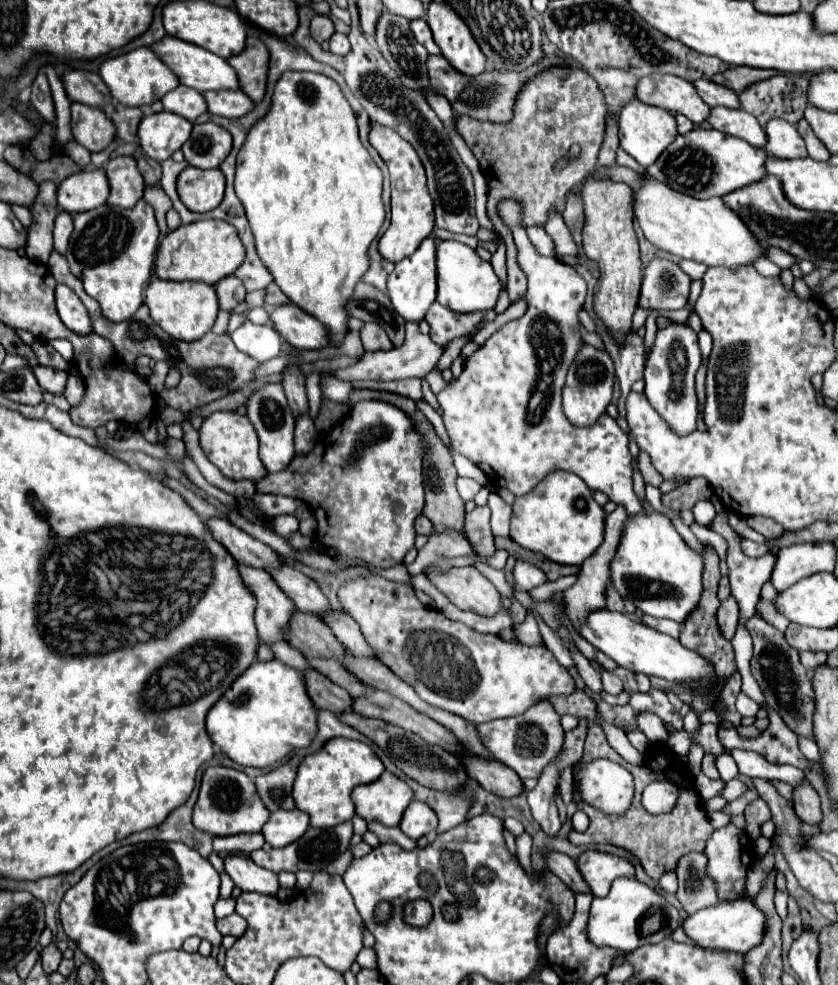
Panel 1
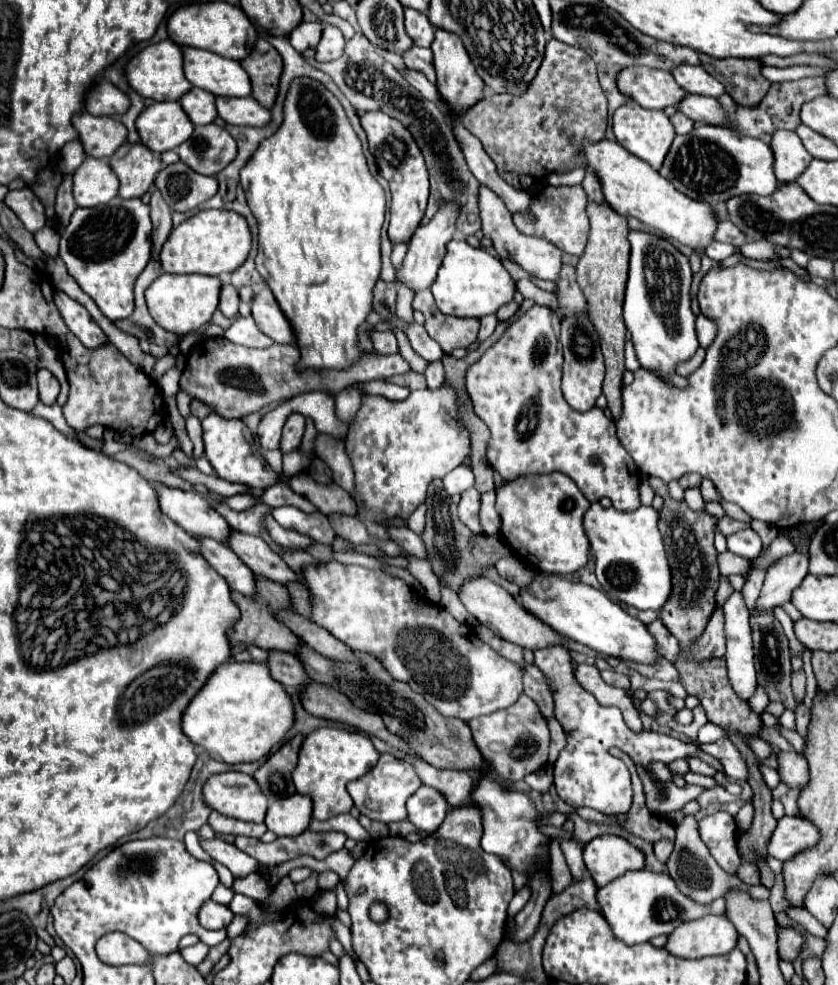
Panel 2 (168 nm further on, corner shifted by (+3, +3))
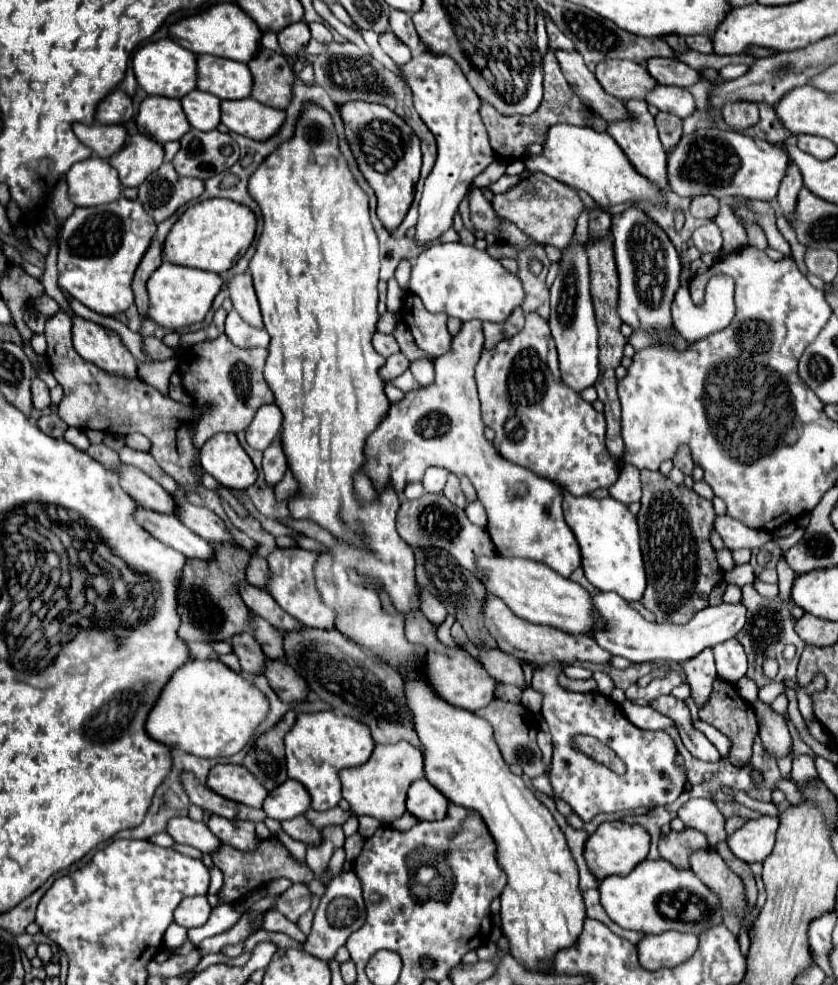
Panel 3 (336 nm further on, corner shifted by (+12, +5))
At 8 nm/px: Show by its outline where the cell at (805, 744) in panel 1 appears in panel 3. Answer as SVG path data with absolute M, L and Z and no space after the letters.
M755 579L753 584L757 592L765 597L775 597L779 592L777 584L767 584L758 579Z

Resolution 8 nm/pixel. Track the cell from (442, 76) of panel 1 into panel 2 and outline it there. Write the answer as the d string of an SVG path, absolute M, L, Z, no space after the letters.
M411 47L403 53L405 67L409 69L421 69L425 75L429 75L429 81L433 81L433 53L423 47Z

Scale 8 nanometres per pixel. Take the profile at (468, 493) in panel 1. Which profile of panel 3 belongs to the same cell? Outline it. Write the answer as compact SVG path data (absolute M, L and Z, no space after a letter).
M430 467L422 479L422 485L428 493L442 493L450 471L444 467Z

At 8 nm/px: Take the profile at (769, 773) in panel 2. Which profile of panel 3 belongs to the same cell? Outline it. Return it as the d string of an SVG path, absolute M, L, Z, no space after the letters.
M793 780L778 781L778 783L776 783L776 789L780 789L780 791L785 793L786 799L790 802L790 805L796 805L803 801L800 791L798 791L796 783Z

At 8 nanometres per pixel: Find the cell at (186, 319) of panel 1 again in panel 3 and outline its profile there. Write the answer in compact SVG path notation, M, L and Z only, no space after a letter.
M164 261L148 279L146 289L150 297L150 307L148 307L148 317L158 323L160 327L166 327L170 331L178 327L186 327L192 323L198 323L206 317L208 309L212 307L214 297L218 295L222 287L222 277L210 271L202 269L192 269L192 267L180 267Z

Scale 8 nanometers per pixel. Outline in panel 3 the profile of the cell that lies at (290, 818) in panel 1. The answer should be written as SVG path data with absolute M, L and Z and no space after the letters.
M288 779L280 787L276 787L276 791L268 793L262 809L266 811L266 817L282 823L304 815L310 809L310 795L302 783Z

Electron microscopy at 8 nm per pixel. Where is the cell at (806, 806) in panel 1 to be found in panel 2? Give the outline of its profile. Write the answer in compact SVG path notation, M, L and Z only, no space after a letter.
M779 751L777 753L777 763L779 763L781 781L785 781L787 785L801 789L801 785L805 785L805 781L809 781L807 761L805 761L805 757L801 753Z

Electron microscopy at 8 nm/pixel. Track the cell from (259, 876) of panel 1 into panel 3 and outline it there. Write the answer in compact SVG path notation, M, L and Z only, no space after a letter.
M176 817L176 819L168 821L166 831L174 837L176 843L192 845L206 855L212 855L220 849L220 841L216 839L216 835L212 835L212 831L208 831L208 827L204 823L196 823L188 817Z

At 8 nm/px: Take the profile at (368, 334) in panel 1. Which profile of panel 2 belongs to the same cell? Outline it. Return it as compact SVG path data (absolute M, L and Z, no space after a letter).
M373 331L371 333L371 339L373 339L373 345L375 345L375 351L379 355L391 355L391 353L399 353L397 349L397 339L391 331Z

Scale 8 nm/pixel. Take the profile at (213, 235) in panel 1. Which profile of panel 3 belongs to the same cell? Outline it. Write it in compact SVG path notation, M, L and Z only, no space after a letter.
M206 199L190 205L184 215L172 225L166 241L164 255L170 263L182 267L204 269L222 275L238 263L238 259L248 251L256 233L254 213L230 199Z

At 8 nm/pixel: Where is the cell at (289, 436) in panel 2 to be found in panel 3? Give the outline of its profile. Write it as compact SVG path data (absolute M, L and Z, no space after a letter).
M276 439L266 451L264 451L264 461L262 461L262 469L266 475L266 481L270 485L276 485L284 471L288 469L288 459L284 459L284 451L280 451L280 439Z

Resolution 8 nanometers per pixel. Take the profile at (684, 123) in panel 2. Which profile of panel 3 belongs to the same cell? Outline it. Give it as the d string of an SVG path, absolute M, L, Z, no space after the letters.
M658 113L656 115L656 125L660 131L660 141L664 145L664 149L672 149L680 137L682 137L682 119L672 115L672 113Z

